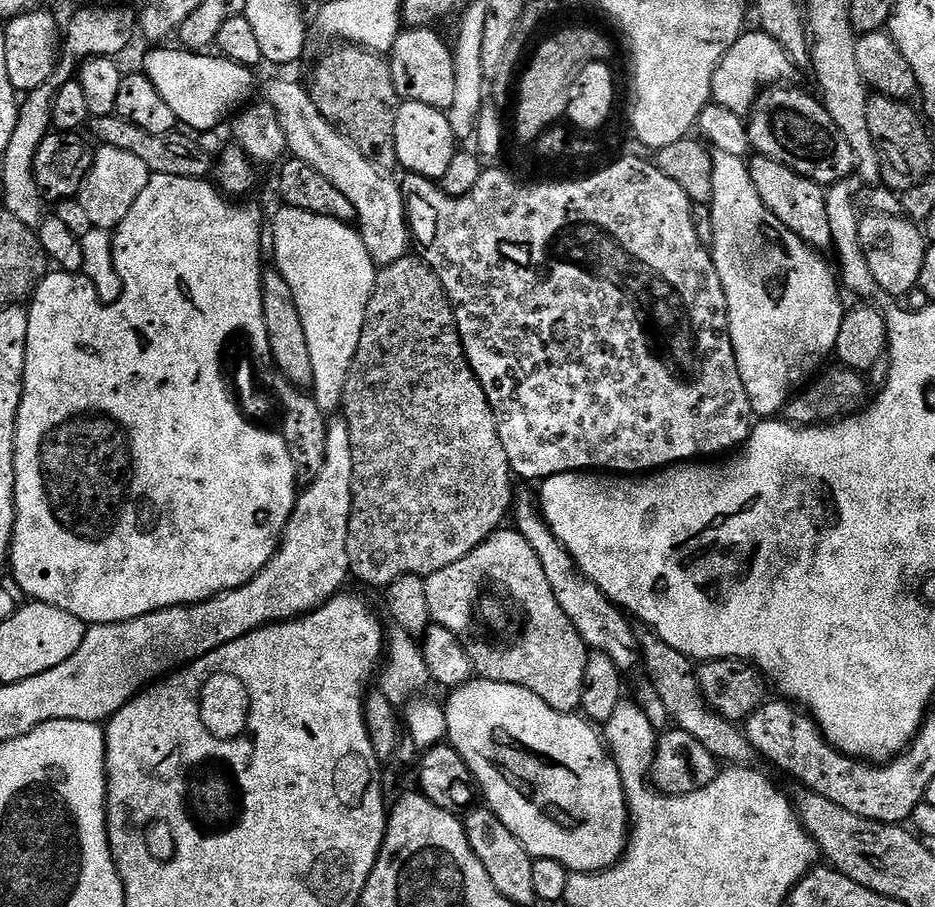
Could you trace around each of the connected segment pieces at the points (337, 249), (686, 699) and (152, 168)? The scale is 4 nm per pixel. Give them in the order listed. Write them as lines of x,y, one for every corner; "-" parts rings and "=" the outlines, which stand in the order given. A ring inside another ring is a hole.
297,208
281,209
272,220
274,267
286,278
306,330
310,363
314,366
310,394
322,411
332,414
344,403
346,378
354,354
358,354
358,338
362,338
366,306
374,290
378,265
372,261
352,224
=
647,626
636,628
636,641
640,647
642,672
648,675
645,676
647,683
651,684
659,698
662,698
669,721
686,734
690,734
690,738
698,738
698,742
702,742
702,746
706,746
706,750
710,750
710,754
714,754
717,761
728,766
755,765
758,753
745,738
743,727
739,723
722,718
709,706
708,699
700,689
696,677
697,665
692,657
662,642
659,634
=
118,115
98,116
91,121
90,129
96,135
96,144
100,146
114,146
114,150
126,150
142,162
146,162
149,173
174,174
174,178
205,179
213,171
214,160
208,155
191,135
169,134
159,136
142,130
142,126
134,126
134,122
126,122
126,118

